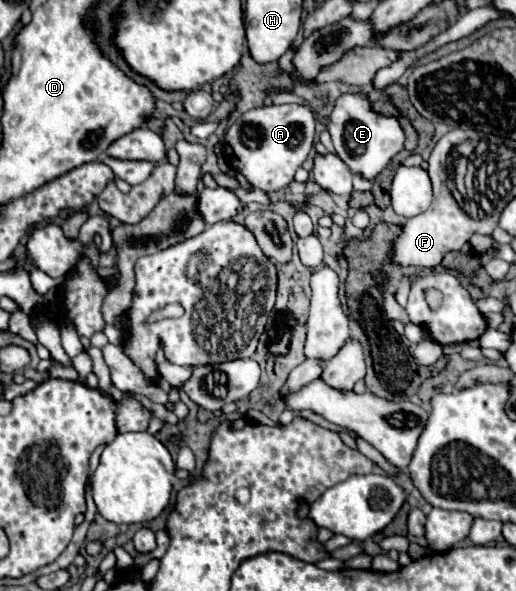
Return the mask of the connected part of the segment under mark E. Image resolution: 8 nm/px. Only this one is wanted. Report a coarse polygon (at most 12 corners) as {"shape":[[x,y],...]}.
{"shape":[[366,92],[334,102],[328,132],[352,172],[378,176],[406,140]]}

